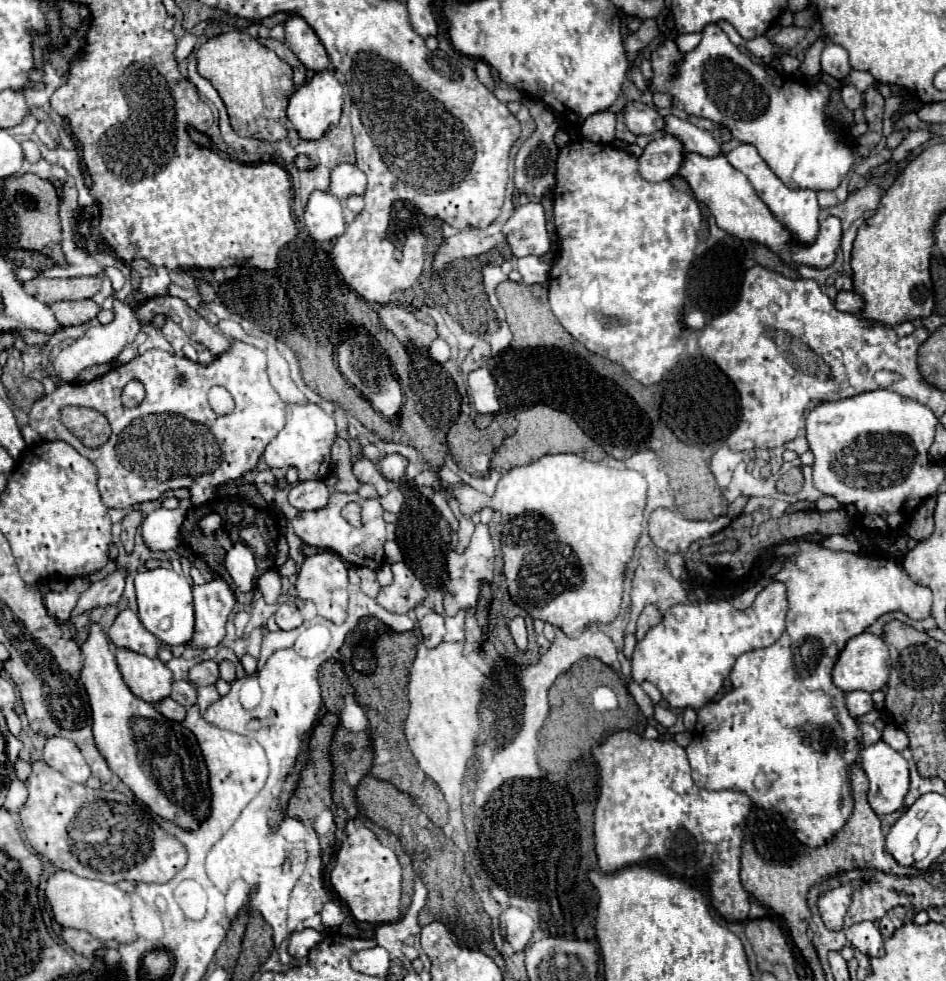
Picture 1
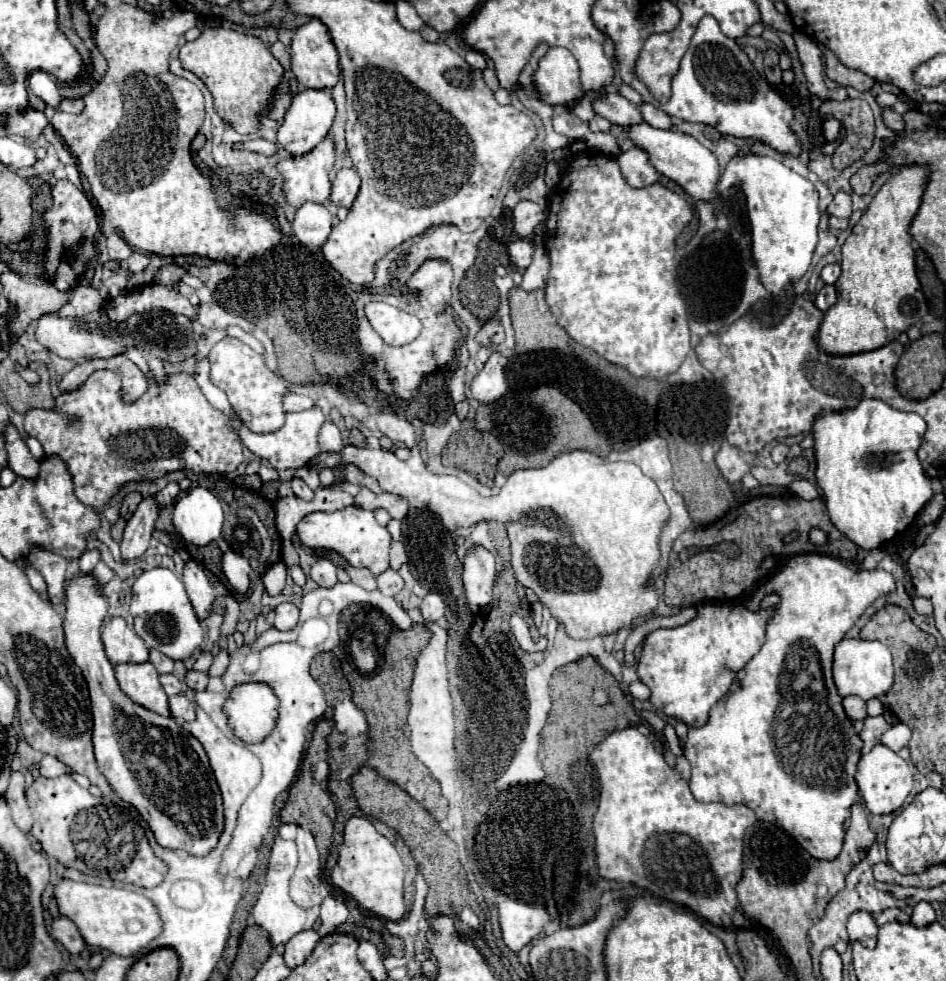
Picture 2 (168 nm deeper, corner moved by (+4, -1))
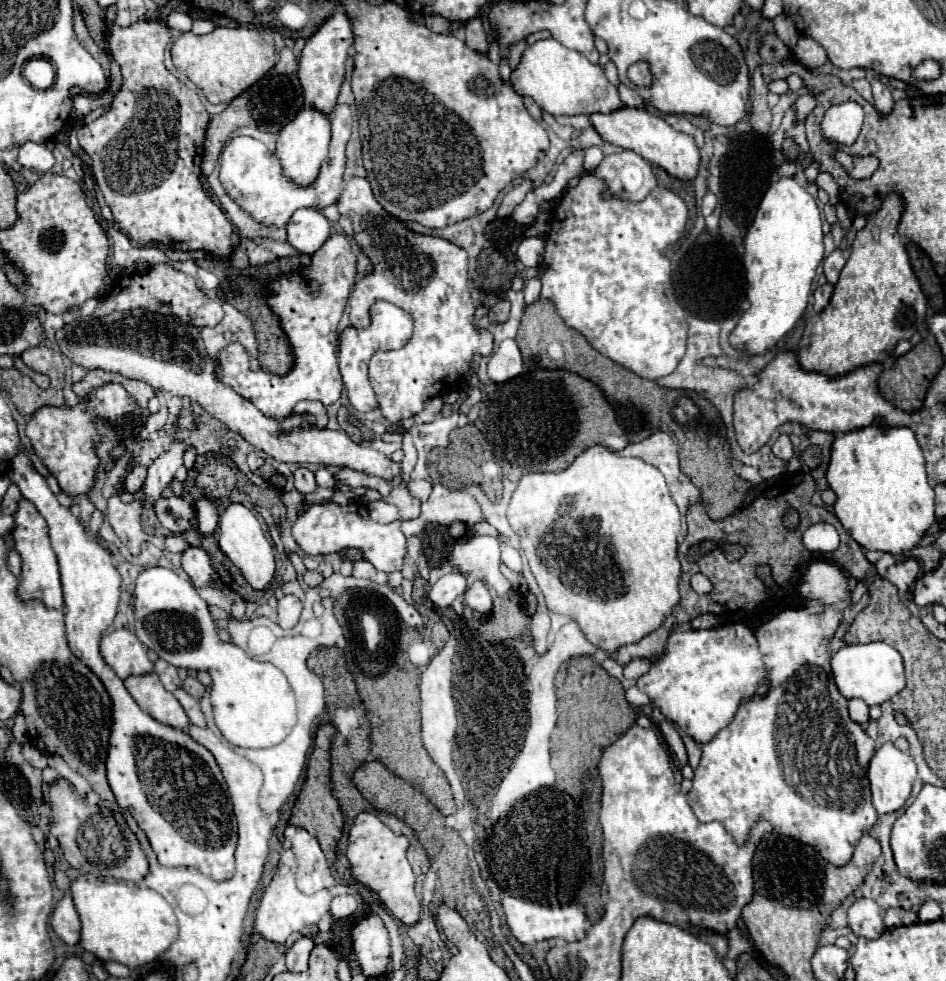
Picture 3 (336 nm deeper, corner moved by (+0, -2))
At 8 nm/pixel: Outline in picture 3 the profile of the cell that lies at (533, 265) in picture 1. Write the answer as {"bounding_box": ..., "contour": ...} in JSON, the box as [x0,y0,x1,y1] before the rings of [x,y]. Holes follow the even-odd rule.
{"bounding_box":[517,238,545,268],"contour":[[[525,238],[519,244],[517,250],[517,258],[527,266],[527,268],[539,268],[541,260],[543,260],[543,252],[545,252],[545,242],[541,238]]]}

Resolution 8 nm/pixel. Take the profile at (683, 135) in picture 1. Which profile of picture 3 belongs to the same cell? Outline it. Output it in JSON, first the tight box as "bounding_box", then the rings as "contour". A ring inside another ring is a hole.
{"bounding_box":[617,82,643,108],"contour":[[[619,82],[617,92],[619,92],[619,98],[623,100],[625,106],[635,106],[635,108],[641,108],[643,106],[643,98],[635,90],[631,90],[629,86],[625,86],[623,82]]]}

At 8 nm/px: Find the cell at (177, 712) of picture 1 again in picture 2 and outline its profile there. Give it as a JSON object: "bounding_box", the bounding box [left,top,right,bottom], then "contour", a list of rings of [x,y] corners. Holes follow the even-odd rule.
{"bounding_box":[169,695,195,721],"contour":[[[185,695],[169,697],[169,709],[171,709],[173,719],[183,719],[183,721],[195,719],[195,707]]]}

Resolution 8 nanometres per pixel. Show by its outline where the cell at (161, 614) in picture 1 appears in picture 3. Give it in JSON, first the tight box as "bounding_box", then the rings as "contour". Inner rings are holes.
{"bounding_box":[133,566,297,748],"contour":[[[161,566],[145,568],[135,580],[133,602],[135,602],[133,604],[135,634],[149,650],[153,650],[159,658],[167,660],[169,664],[173,664],[177,668],[193,668],[193,670],[209,672],[215,724],[229,744],[243,746],[243,748],[271,748],[271,746],[279,744],[293,730],[293,726],[297,722],[295,696],[293,696],[293,690],[291,690],[285,674],[269,662],[255,660],[243,648],[239,648],[231,642],[219,640],[209,606],[197,594],[197,590],[193,588],[193,584],[189,580],[183,580],[169,568],[161,568]]]}

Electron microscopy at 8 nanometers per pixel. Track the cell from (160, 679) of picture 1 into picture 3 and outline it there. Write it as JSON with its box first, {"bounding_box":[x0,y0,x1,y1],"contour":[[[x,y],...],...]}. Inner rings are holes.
{"bounding_box":[125,674,191,730],"contour":[[[155,674],[129,676],[125,680],[125,688],[135,698],[139,708],[147,712],[151,718],[155,718],[157,722],[173,726],[177,730],[187,730],[191,726],[179,700],[163,688],[159,676]]]}

